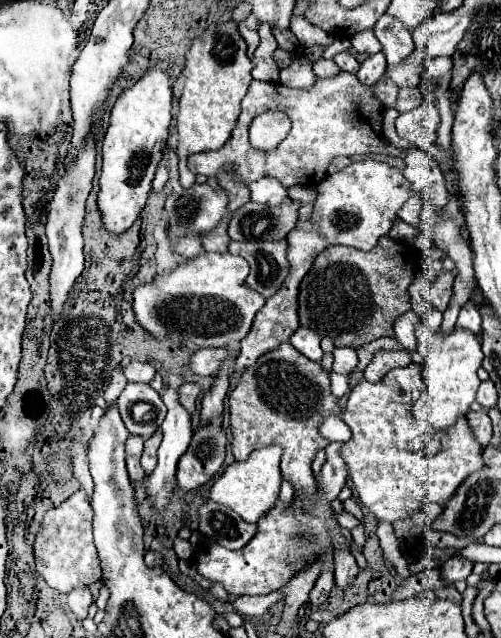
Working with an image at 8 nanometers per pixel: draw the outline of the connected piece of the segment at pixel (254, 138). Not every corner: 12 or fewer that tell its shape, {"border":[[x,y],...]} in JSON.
{"border":[[264,112],[250,126],[250,144],[276,148],[290,132],[284,112]]}

